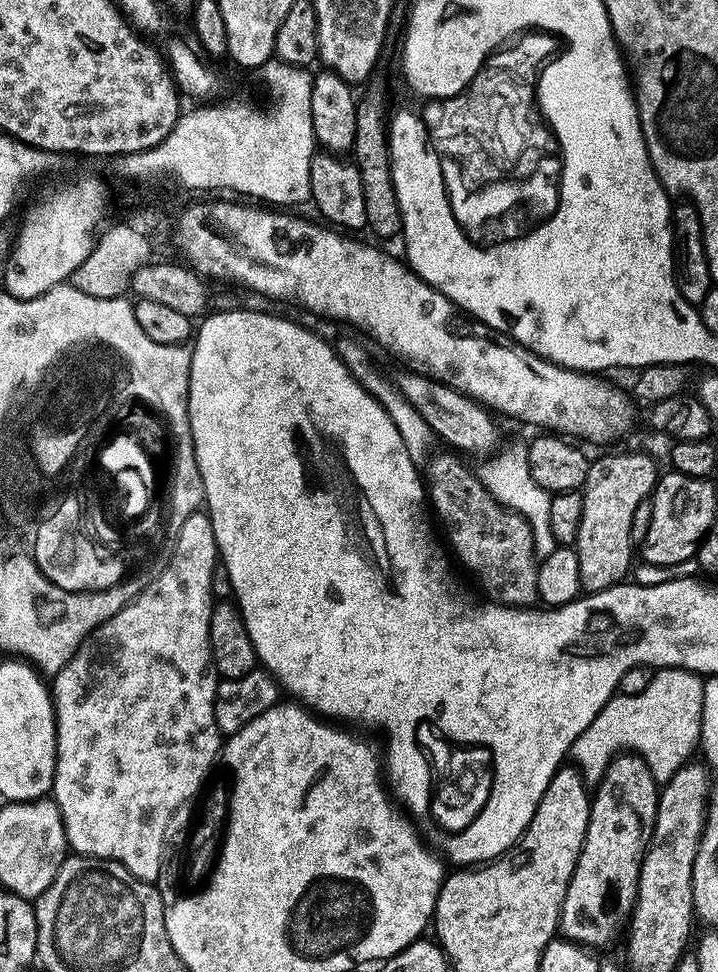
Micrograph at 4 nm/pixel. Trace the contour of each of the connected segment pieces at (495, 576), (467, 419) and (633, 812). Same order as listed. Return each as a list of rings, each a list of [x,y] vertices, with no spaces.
[[[444,450],[441,456],[433,455],[427,461],[426,500],[448,535],[451,555],[456,555],[476,575],[489,601],[507,606],[535,605],[538,557],[526,518],[499,504],[484,488],[476,472],[464,468],[462,461],[452,460],[450,455]]]
[[[407,370],[401,373],[400,377],[395,377],[394,383],[406,398],[406,402],[410,402],[410,406],[414,406],[414,410],[422,414],[426,426],[430,426],[433,437],[440,439],[441,436],[449,444],[447,445],[449,449],[461,448],[464,452],[488,454],[497,447],[496,424],[491,420],[493,417],[484,405],[477,404],[469,396],[464,396],[442,382],[431,380],[428,376]]]
[[[614,762],[606,770],[600,783],[595,785],[594,795],[591,797],[592,809],[588,833],[580,851],[574,874],[568,883],[566,898],[562,902],[560,911],[559,935],[566,940],[573,940],[575,944],[582,944],[585,948],[601,950],[616,935],[621,935],[626,921],[636,907],[636,891],[640,881],[640,864],[652,840],[652,831],[656,821],[656,807],[660,801],[658,781],[652,777],[650,770],[642,762],[636,764],[620,764]]]

